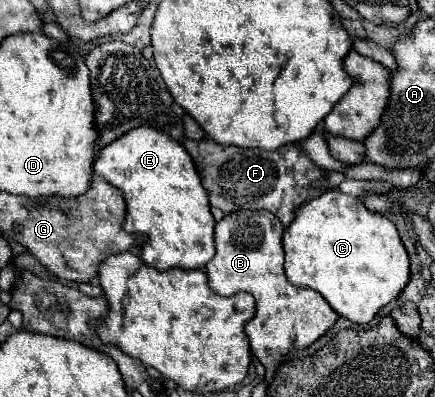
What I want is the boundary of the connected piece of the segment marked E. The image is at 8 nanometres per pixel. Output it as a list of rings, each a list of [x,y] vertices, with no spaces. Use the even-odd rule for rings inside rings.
[[[132,128],[126,136],[102,148],[92,164],[94,174],[124,194],[124,230],[148,236],[140,258],[156,268],[204,268],[214,258],[214,218],[206,190],[182,144],[154,128]]]

